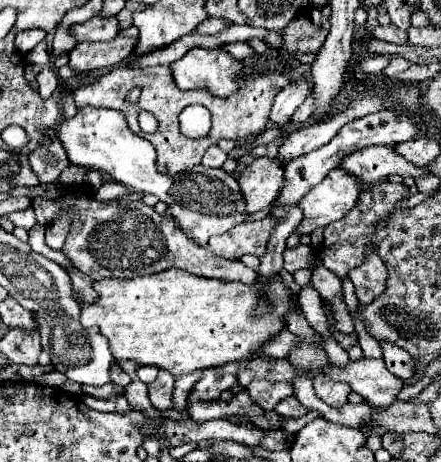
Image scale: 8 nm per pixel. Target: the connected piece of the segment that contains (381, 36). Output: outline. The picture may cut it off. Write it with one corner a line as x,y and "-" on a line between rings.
390,24
390,26
376,26
374,32
372,32
372,36
376,40
384,40
388,44
398,44
398,46
406,46
408,44
406,32
400,30
400,28
396,28
394,24

